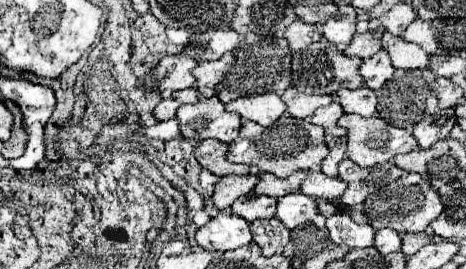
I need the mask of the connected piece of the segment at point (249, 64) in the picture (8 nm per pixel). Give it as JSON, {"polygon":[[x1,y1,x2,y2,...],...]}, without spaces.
{"polygon":[[240,35,240,47,232,53,224,53,218,61,198,63,192,69,196,77,196,89,204,97,218,97,228,103,238,97,258,93,278,93,290,87,290,49,282,35]]}

